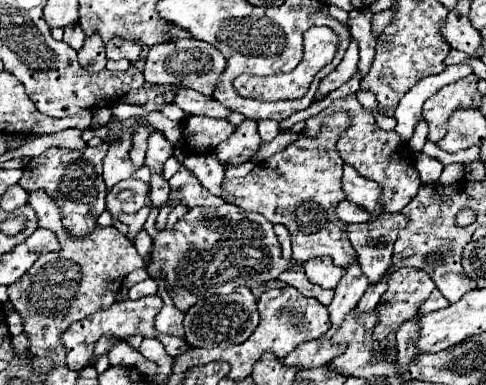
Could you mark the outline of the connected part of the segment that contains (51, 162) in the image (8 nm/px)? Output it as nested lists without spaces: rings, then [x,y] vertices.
[[[107,145],[99,147],[87,147],[81,151],[69,151],[69,149],[57,149],[51,147],[43,155],[33,157],[31,163],[23,169],[23,177],[19,185],[31,193],[37,189],[43,189],[49,197],[55,199],[57,207],[61,209],[63,227],[73,237],[85,237],[93,233],[97,227],[97,217],[105,211],[105,181],[103,181],[103,157],[107,153]]]

